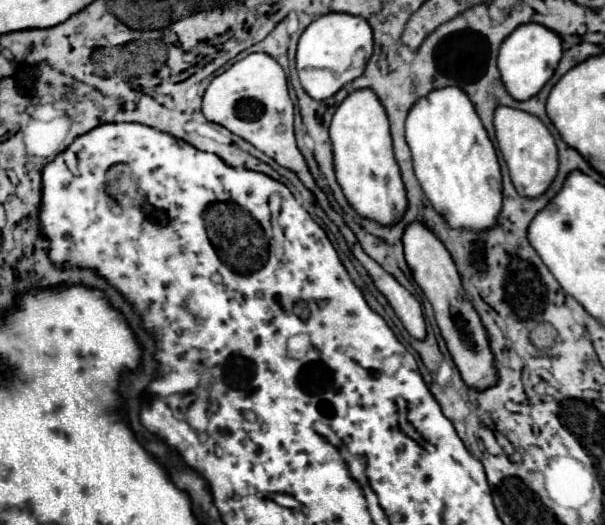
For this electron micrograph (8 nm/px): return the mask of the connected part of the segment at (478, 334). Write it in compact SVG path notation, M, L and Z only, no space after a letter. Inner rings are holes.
M408 224L402 236L402 244L408 268L412 270L416 284L424 290L426 298L434 308L436 324L462 380L478 390L492 386L496 382L496 370L492 366L494 356L488 346L488 336L480 324L476 310L472 308L472 304L464 294L460 274L456 270L456 264L452 264L452 256L448 256L444 244L440 244L440 240L436 240L436 236L432 236L432 232L424 228L424 224Z

